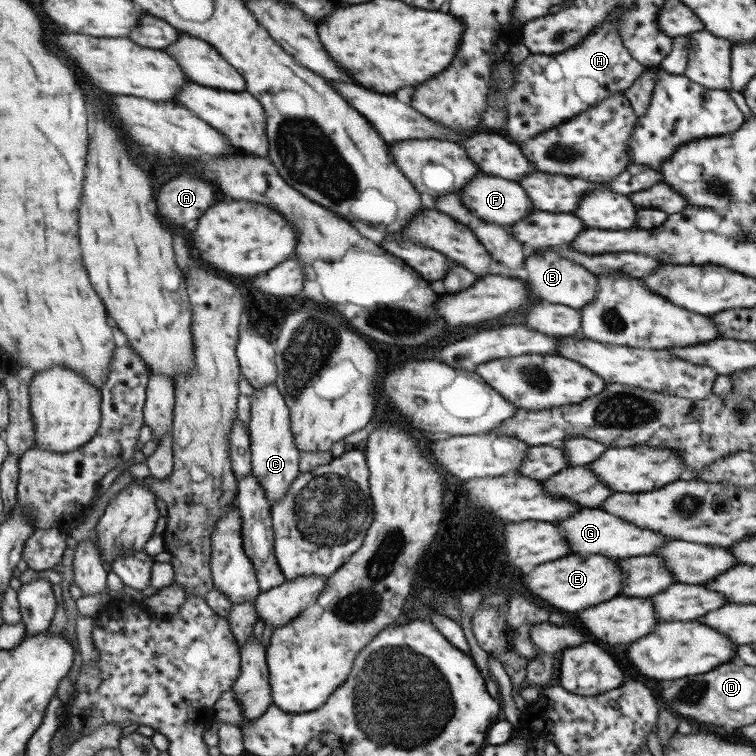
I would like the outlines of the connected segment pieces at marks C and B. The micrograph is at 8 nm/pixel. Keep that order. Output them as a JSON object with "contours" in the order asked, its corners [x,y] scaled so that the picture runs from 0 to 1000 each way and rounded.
{"contours":[[[[364,505],[349,513],[337,513],[329,558],[333,582],[333,627],[343,634],[351,647],[360,673],[376,656],[380,656],[382,647],[398,626],[398,598],[390,585],[385,553],[385,541]]],[[[722,328],[720,335],[700,336],[693,353],[697,357],[698,372],[713,398],[750,403],[759,409],[770,409],[791,392],[794,382],[791,365],[782,362],[774,352],[747,341],[735,328]]]]}

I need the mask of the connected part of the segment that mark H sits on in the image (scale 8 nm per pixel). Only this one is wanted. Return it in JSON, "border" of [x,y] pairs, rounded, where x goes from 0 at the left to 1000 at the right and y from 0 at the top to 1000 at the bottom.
{"border":[[[806,25],[799,33],[778,45],[769,58],[755,62],[746,70],[735,73],[701,70],[693,81],[680,87],[683,112],[669,127],[672,148],[669,172],[681,188],[702,187],[708,180],[745,165],[746,161],[782,144],[783,140],[796,138],[807,127],[833,116],[853,89],[831,70],[820,37],[823,32],[819,25]]]}

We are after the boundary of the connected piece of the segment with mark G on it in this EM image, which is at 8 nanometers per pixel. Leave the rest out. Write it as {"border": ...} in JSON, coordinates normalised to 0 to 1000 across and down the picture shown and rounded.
{"border":[[[774,672],[753,685],[734,689],[733,694],[746,701],[754,725],[761,733],[795,733],[803,738],[858,735],[866,733],[877,718],[886,716],[870,704],[845,698],[833,690],[824,690],[821,685],[812,680],[803,680],[803,676],[796,672]]]}

